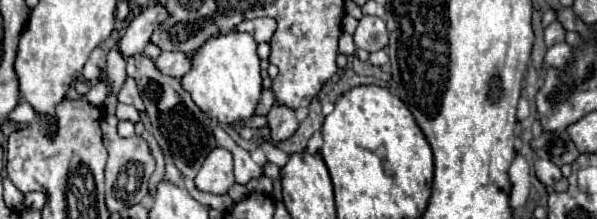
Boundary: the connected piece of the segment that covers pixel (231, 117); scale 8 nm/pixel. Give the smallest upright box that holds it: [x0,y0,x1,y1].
[182,32,262,124]

